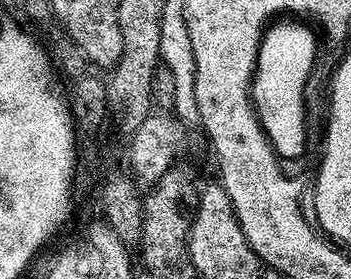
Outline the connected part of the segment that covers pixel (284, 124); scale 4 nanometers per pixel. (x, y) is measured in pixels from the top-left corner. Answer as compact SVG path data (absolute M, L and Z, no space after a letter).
M280 19L263 32L251 80L251 98L258 124L282 161L300 158L306 147L305 88L311 69L316 65L316 39L306 26L298 23L301 22Z

